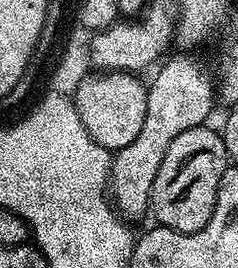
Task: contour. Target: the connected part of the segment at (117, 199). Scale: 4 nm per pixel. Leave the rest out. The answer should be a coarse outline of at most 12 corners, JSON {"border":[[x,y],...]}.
{"border":[[173,53],[147,83],[146,120],[112,156],[120,217],[149,213],[162,156],[205,125],[213,71]]}

